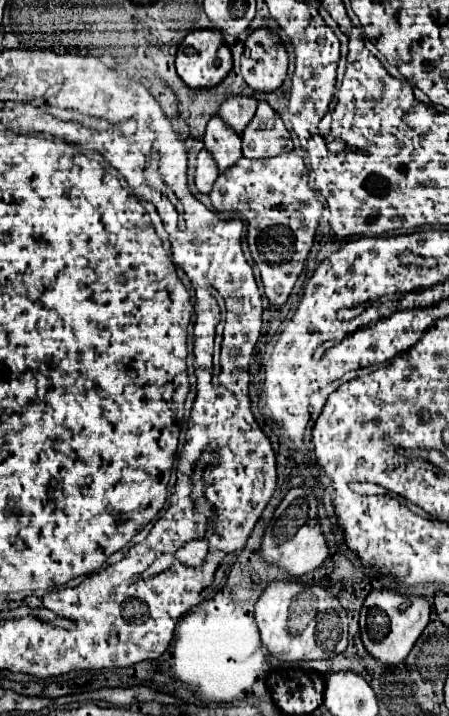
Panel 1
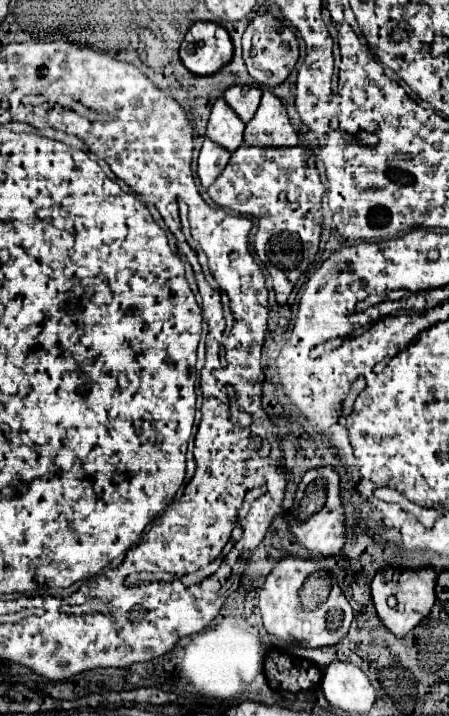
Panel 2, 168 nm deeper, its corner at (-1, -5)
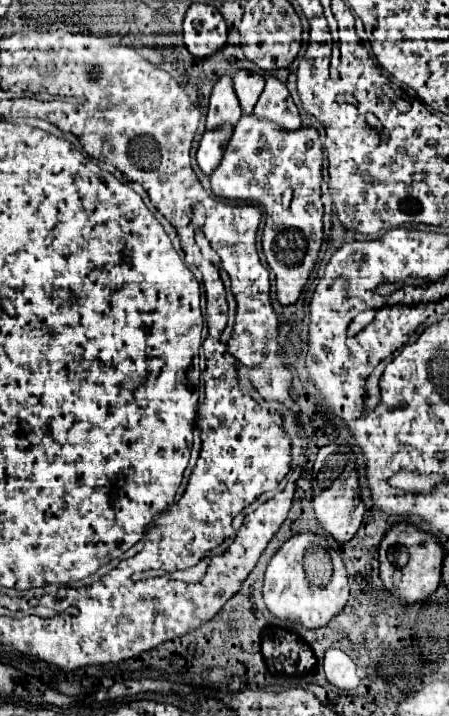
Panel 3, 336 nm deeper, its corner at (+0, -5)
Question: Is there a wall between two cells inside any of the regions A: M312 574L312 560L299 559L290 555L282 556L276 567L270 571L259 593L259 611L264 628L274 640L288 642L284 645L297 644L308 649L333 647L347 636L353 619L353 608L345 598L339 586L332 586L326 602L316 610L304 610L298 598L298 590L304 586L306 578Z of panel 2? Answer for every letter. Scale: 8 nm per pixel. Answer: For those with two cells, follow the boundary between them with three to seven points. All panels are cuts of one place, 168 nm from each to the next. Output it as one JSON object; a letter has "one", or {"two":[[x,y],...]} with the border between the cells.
{"A":"one"}

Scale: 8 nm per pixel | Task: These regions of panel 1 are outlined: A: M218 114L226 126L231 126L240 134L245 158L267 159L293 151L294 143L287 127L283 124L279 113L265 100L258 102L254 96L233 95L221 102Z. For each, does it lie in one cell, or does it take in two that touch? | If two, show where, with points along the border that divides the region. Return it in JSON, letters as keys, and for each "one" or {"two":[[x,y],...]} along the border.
{"A":{"two":[[258,102],[254,115],[244,127],[242,134]]}}

